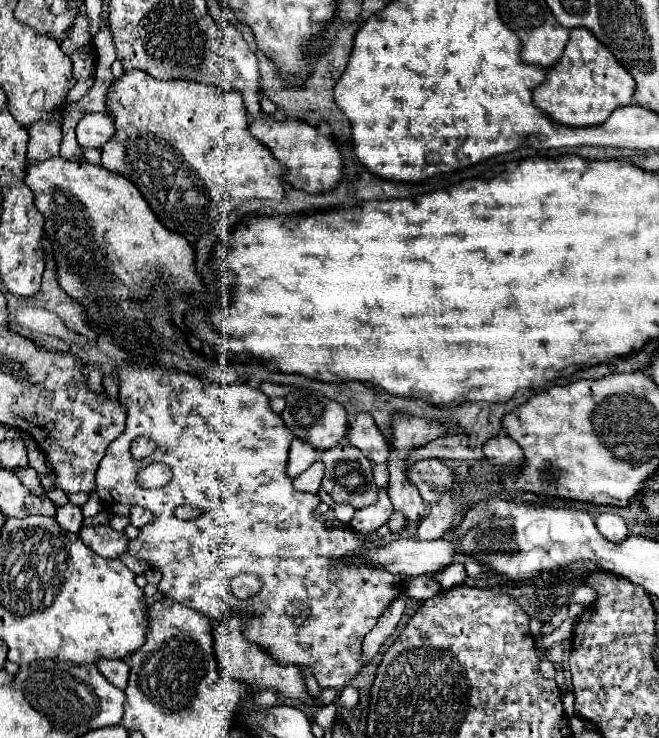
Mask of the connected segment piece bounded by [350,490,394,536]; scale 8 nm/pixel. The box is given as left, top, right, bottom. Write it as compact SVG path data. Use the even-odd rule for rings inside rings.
M380 490L380 498L374 506L368 506L368 508L362 508L362 510L354 512L350 528L356 534L368 536L368 534L376 532L380 526L384 526L390 520L392 512L394 510L392 510L392 504L390 504L390 498L388 498L386 490Z

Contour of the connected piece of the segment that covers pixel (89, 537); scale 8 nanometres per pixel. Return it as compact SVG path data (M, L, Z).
M92 526L82 528L80 538L86 546L90 546L96 554L104 558L120 558L128 552L128 536L124 532L116 532L110 526Z

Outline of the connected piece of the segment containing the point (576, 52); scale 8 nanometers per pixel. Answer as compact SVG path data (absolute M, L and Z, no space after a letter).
M572 28L570 40L562 58L548 70L546 80L534 90L534 104L548 112L556 122L566 126L596 126L604 124L618 106L632 104L634 84L628 70L588 32L586 28Z

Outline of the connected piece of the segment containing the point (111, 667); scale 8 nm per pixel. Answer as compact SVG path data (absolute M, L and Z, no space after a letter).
M108 658L108 660L98 660L96 662L98 670L102 672L102 676L112 682L114 686L118 688L126 688L126 682L128 682L128 664L124 660L114 660L114 658Z

